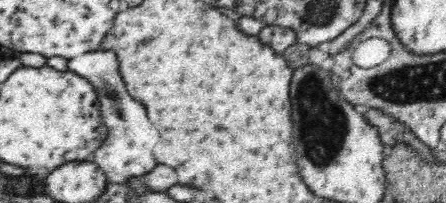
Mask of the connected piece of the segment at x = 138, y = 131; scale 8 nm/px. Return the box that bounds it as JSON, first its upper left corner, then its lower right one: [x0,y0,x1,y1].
[67,49,161,183]

